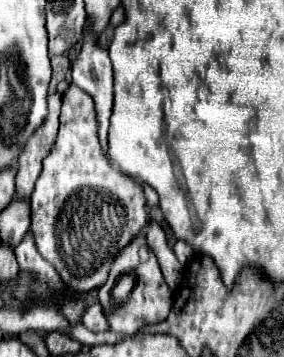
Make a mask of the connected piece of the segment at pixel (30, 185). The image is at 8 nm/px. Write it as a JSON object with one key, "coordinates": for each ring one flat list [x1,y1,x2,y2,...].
{"coordinates":[[52,92,48,96,48,106,50,106,50,118,46,118,46,124,42,124,30,136,30,140,26,142,18,158,18,170,16,170,16,198,18,200,30,200,34,192,34,184,42,172,42,160,48,156,56,140,58,116,60,116,60,94,58,92]]}

